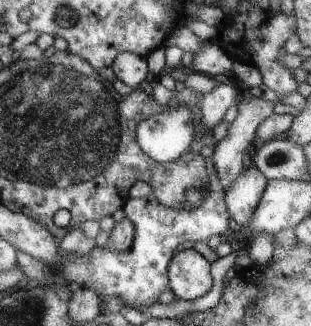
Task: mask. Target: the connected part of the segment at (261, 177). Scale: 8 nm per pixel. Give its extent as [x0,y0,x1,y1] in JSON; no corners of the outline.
[225,168,268,228]

